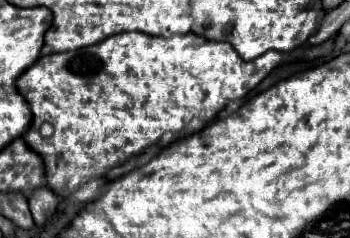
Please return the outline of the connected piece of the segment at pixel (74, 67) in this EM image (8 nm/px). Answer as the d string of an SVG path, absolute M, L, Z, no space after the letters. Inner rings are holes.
M140 32L114 34L94 46L40 56L34 62L34 66L28 68L16 80L16 88L20 96L24 96L24 100L32 110L32 124L28 132L22 134L22 138L44 160L48 188L58 194L62 190L72 192L80 184L92 178L104 178L110 168L140 154L148 146L158 144L164 134L184 132L190 120L216 118L216 114L222 112L228 102L244 98L276 66L292 60L314 60L320 56L328 56L332 50L334 44L332 40L328 40L320 46L312 46L312 48L306 46L300 48L298 52L288 52L288 54L266 52L264 56L252 62L244 62L228 42L210 42L194 34L172 36L172 38L146 36ZM44 122L54 126L54 134L50 138L40 136L40 126Z

